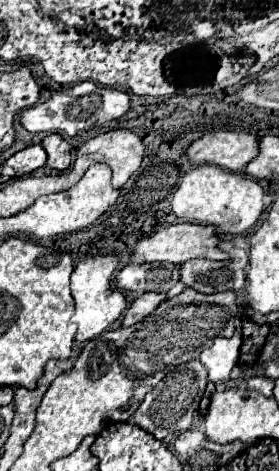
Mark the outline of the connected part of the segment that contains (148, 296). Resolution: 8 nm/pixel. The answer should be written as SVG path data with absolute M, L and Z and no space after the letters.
M144 292L144 294L136 296L124 314L124 326L132 326L132 324L144 320L166 300L168 300L166 294L158 294L158 292Z

